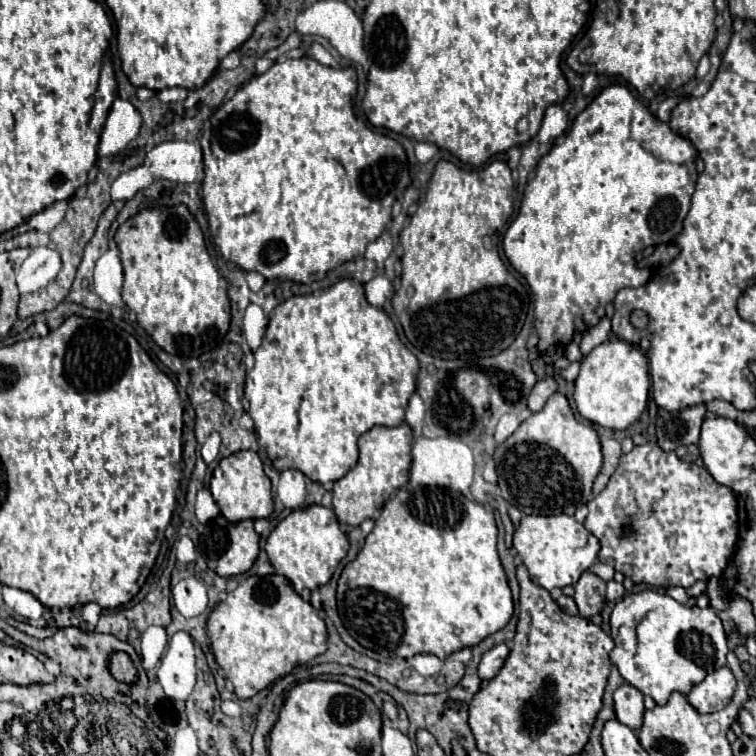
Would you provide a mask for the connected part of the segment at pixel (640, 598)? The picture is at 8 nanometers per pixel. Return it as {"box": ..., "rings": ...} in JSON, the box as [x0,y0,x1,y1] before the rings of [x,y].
{"box":[610,590,728,704],"rings":[[[644,590],[628,594],[620,600],[610,616],[614,650],[610,660],[618,666],[620,676],[638,688],[644,696],[652,696],[656,704],[666,704],[672,692],[686,696],[694,684],[700,684],[710,672],[726,666],[728,640],[714,608],[686,608],[674,598]]]}

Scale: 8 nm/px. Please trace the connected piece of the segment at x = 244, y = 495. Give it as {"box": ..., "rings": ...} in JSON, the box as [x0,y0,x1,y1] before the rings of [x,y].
{"box":[209,450,272,522],"rings":[[[242,450],[220,460],[220,464],[213,471],[209,488],[228,522],[240,522],[246,518],[268,518],[272,514],[270,478],[264,474],[262,462],[252,450]]]}

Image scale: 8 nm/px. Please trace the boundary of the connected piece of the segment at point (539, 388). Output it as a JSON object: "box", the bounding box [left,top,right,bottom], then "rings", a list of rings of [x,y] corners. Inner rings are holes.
{"box":[528,378,556,412],"rings":[[[544,378],[544,380],[538,380],[536,386],[532,388],[530,396],[528,396],[528,408],[532,412],[538,412],[542,410],[542,406],[546,404],[546,400],[556,392],[556,382],[554,378]]]}

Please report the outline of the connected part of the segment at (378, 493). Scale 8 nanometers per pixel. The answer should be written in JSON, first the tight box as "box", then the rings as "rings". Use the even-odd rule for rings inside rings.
{"box":[332,424,412,526],"rings":[[[400,424],[396,428],[374,426],[358,438],[358,464],[344,478],[336,480],[332,488],[332,510],[340,524],[360,526],[364,520],[374,518],[374,514],[384,506],[384,502],[408,484],[410,442],[412,432],[406,424]]]}

